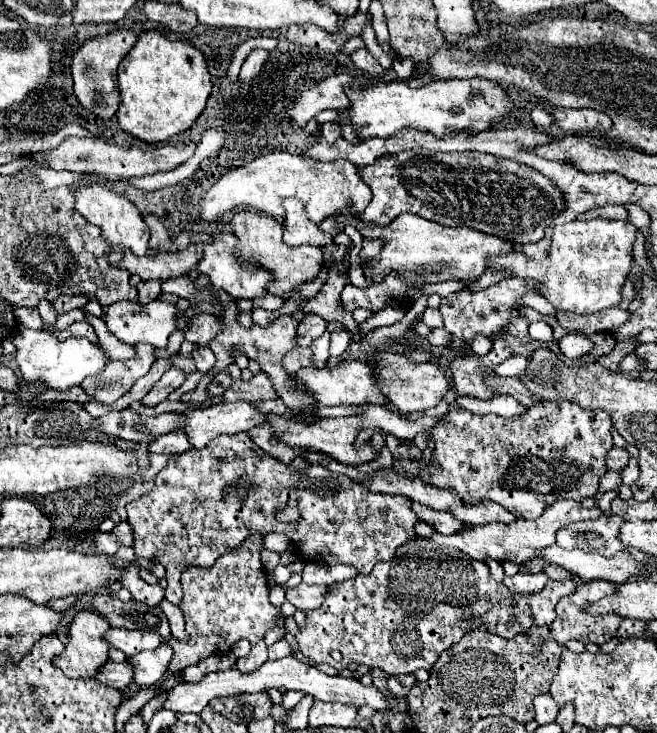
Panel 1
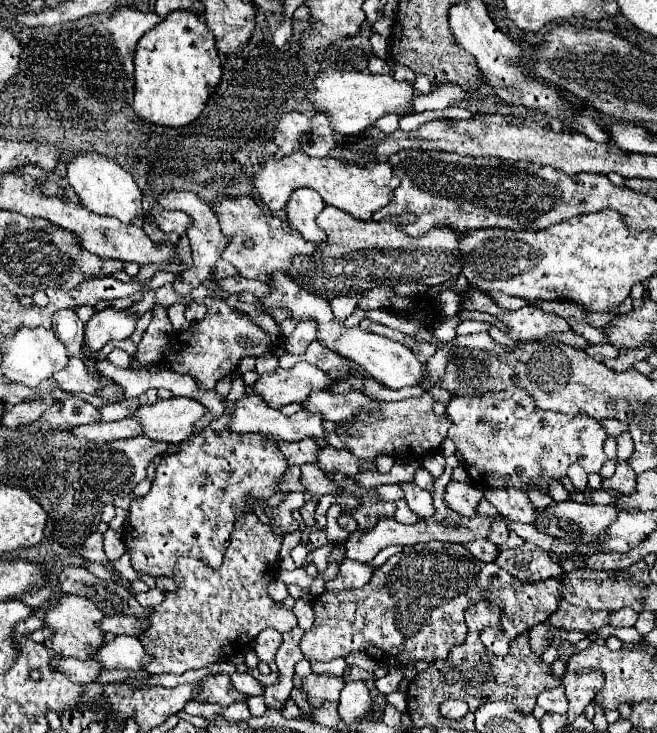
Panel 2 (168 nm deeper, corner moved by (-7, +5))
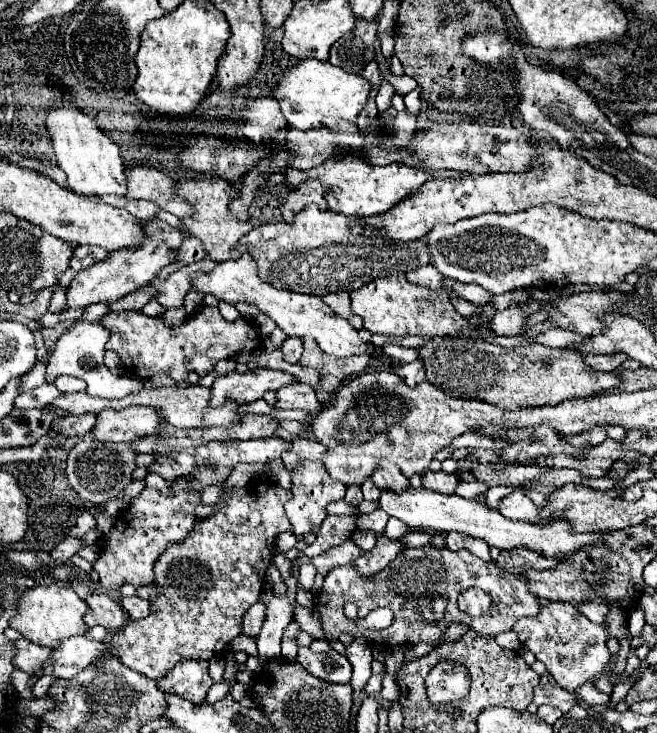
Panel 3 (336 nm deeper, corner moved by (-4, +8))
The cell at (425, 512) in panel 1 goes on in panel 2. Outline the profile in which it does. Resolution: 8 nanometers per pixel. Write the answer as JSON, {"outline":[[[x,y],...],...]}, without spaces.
{"outline":[[[399,483],[401,489],[403,489],[403,499],[407,501],[409,509],[413,513],[417,513],[421,519],[425,517],[431,517],[435,513],[435,507],[433,507],[433,497],[431,493],[427,493],[425,489],[413,485],[413,483]]]}

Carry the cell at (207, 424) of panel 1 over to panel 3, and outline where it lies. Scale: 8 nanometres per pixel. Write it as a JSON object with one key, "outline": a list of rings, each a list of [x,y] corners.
{"outline":[[[134,406],[126,410],[106,410],[98,414],[94,438],[102,442],[134,442],[144,436],[156,436],[164,416],[154,408]]]}

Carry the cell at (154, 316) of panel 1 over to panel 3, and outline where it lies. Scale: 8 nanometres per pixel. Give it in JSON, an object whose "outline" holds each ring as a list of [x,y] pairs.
{"outline":[[[76,322],[72,328],[68,328],[56,342],[54,354],[50,356],[50,362],[46,366],[46,380],[52,382],[60,374],[70,374],[76,378],[82,378],[86,386],[88,396],[100,396],[100,398],[126,398],[130,394],[136,394],[140,386],[144,386],[138,378],[120,378],[112,374],[104,364],[105,344],[110,338],[110,330],[102,326],[100,322]]]}

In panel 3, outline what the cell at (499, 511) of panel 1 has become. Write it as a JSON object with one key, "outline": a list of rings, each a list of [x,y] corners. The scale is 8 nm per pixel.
{"outline":[[[426,472],[424,474],[424,488],[434,490],[434,492],[442,492],[442,494],[454,494],[458,486],[458,478],[452,474],[444,474],[444,472]]]}

